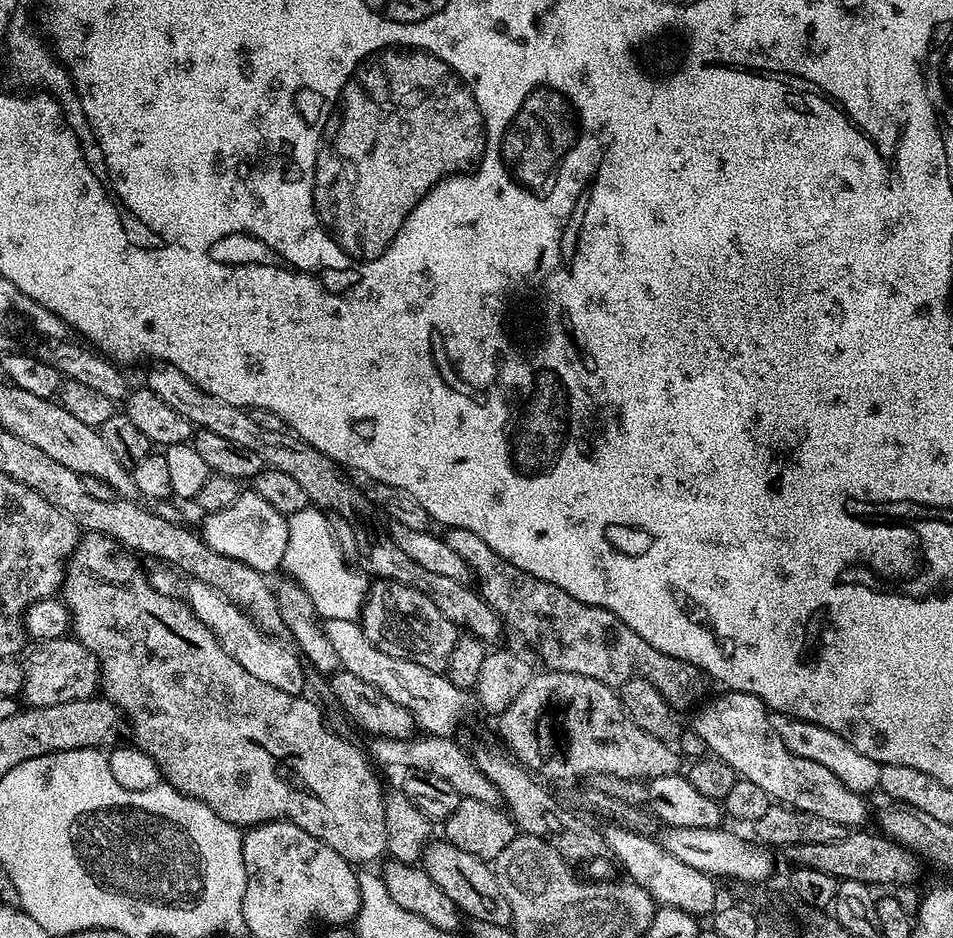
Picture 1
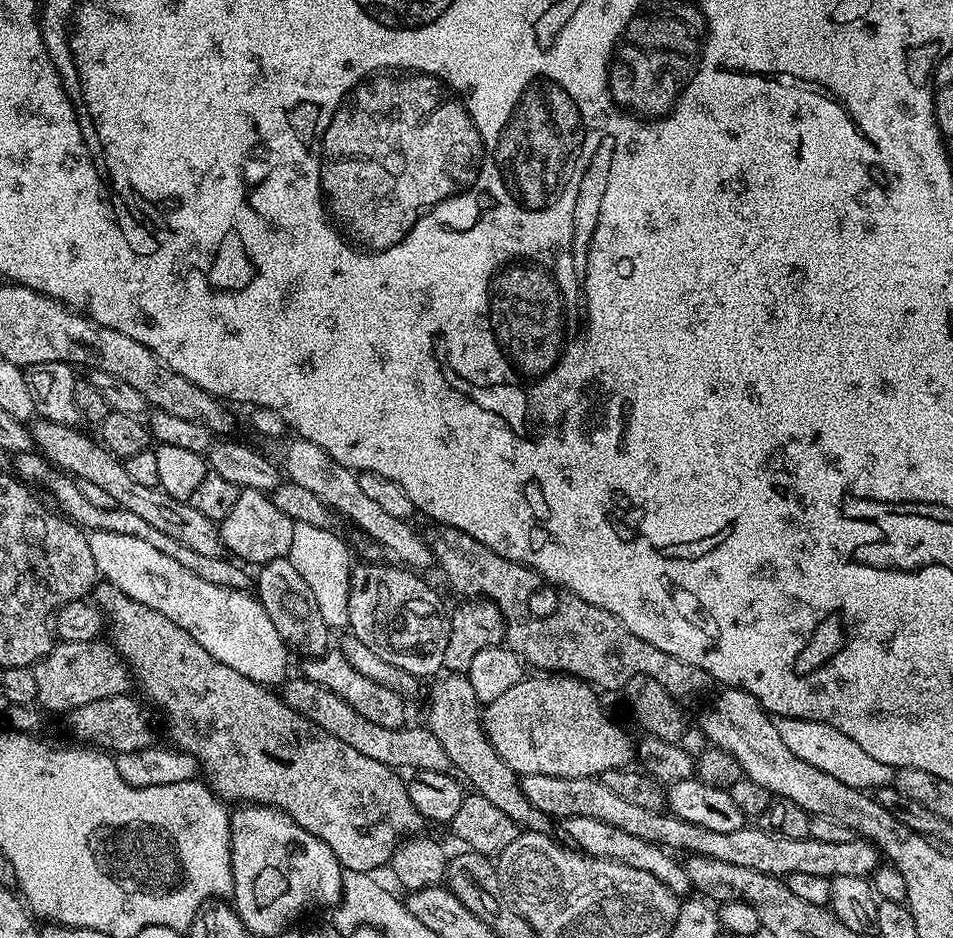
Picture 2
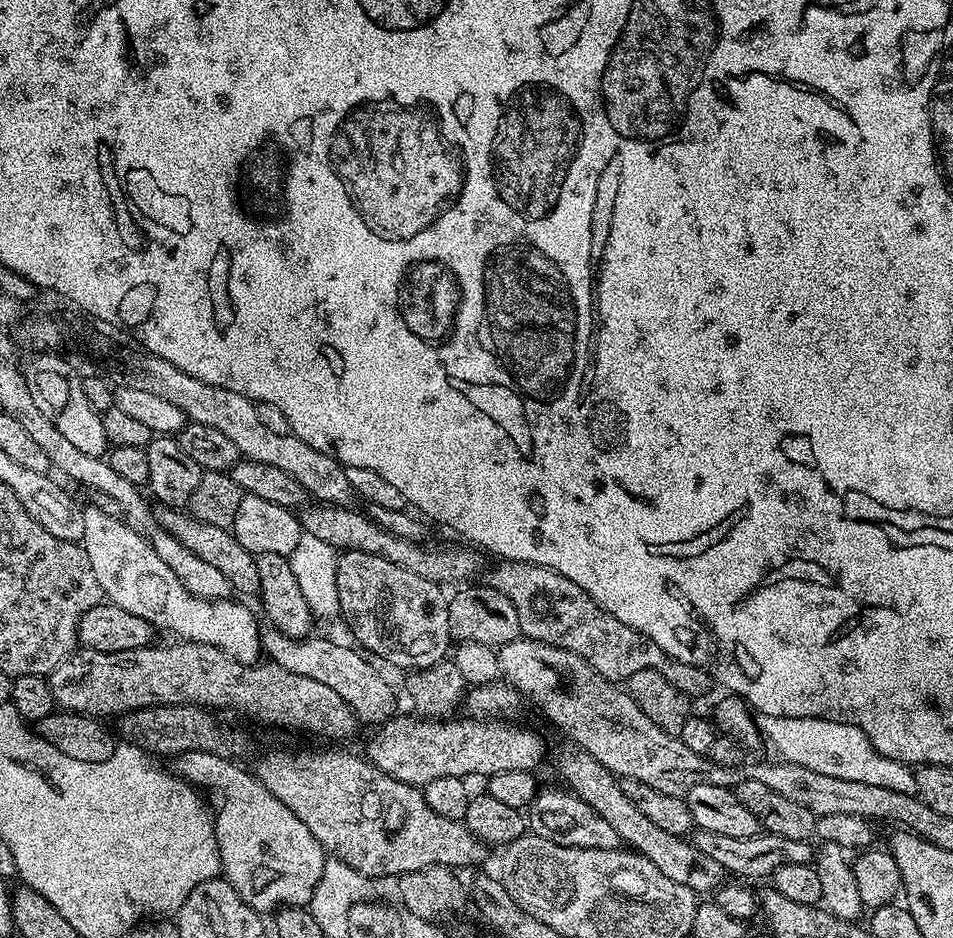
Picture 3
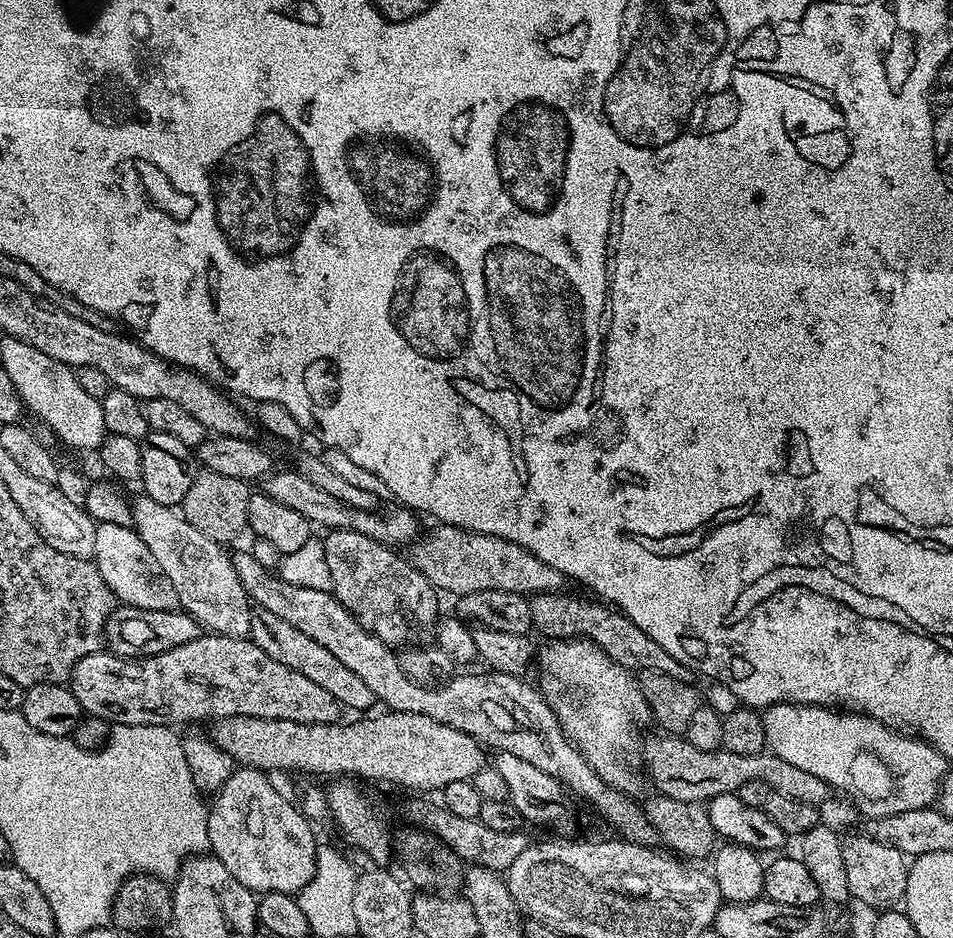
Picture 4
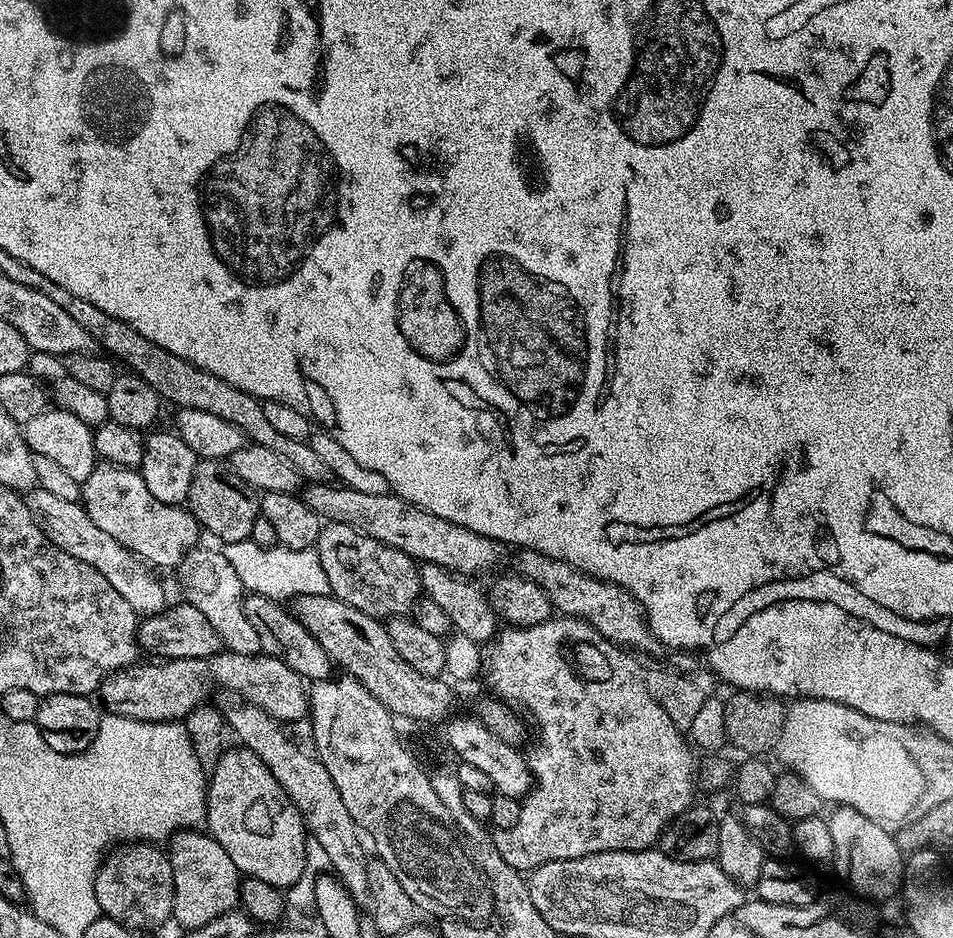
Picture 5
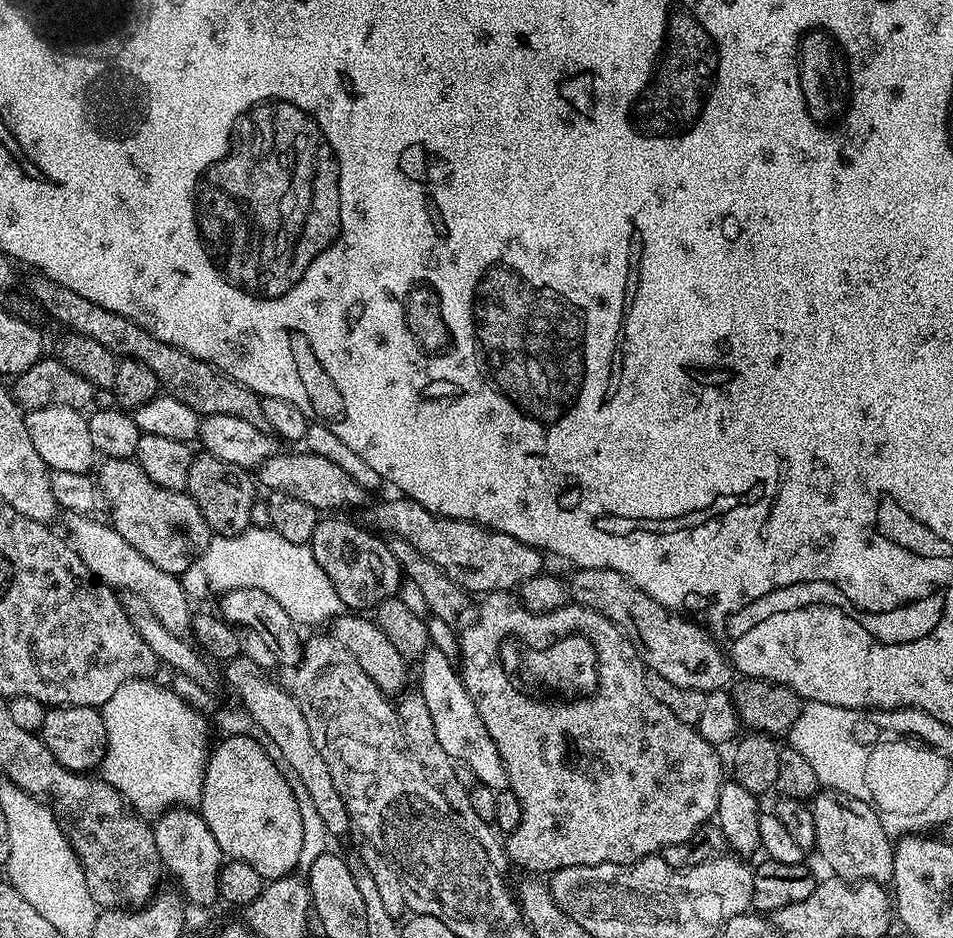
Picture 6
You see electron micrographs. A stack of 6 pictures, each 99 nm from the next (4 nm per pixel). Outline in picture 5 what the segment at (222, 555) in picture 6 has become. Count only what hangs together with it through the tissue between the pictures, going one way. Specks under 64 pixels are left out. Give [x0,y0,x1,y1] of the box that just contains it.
[222,539,330,602]

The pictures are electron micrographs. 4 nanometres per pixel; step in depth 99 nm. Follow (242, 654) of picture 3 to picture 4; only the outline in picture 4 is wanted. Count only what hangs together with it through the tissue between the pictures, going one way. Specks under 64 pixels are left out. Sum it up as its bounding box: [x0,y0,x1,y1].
[92,523,179,610]

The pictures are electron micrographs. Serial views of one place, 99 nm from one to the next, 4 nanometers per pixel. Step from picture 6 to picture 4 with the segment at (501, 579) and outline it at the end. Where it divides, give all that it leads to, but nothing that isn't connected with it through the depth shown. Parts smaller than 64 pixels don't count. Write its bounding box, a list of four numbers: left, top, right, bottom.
[262,470,422,546]

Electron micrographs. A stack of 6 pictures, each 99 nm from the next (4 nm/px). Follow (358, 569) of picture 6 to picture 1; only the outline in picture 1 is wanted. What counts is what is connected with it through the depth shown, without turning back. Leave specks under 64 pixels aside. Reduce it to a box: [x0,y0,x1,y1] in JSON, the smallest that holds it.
[358,579,457,673]

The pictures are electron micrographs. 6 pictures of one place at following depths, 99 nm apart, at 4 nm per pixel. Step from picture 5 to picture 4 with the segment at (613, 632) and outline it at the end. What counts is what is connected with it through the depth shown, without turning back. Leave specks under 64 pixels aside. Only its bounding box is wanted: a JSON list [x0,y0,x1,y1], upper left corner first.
[406,523,566,598]

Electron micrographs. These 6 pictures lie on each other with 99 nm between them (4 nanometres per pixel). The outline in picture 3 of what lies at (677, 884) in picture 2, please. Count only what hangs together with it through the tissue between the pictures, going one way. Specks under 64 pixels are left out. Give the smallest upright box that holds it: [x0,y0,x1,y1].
[526,787,621,850]

